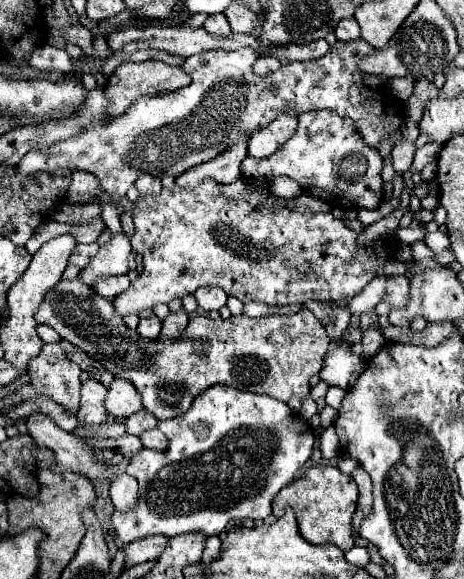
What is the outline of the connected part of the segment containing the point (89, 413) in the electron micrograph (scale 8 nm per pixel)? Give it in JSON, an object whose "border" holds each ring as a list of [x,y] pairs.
{"border":[[[89,379],[89,381],[83,383],[81,407],[79,407],[79,413],[77,413],[77,419],[83,425],[101,425],[107,419],[107,411],[103,407],[105,393],[107,393],[107,389],[95,379]]]}

